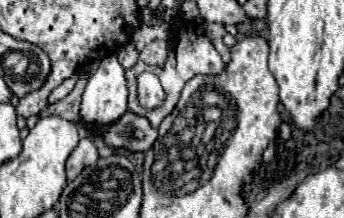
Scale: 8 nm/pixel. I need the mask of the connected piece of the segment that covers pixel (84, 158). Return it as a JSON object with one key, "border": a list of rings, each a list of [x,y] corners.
{"border":[[[81,135],[79,145],[73,149],[73,153],[67,159],[67,183],[71,183],[85,167],[93,165],[97,161],[97,147],[93,145],[93,141],[85,135]]]}

